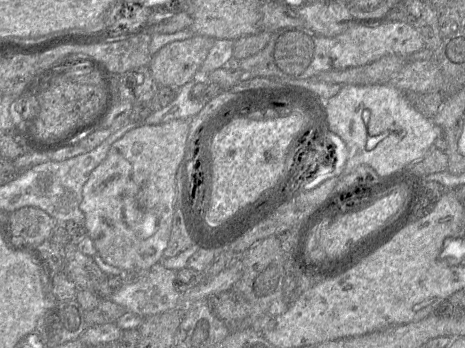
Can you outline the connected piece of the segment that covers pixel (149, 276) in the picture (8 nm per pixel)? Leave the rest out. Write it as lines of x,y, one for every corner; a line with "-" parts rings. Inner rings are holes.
160,263
154,264
146,271
125,272
122,286
109,299
124,307
126,311
140,317
157,315
176,307
184,307
182,295
174,286
175,277
176,271
167,269

